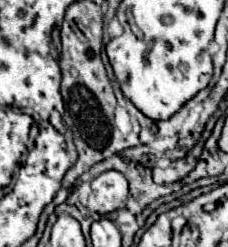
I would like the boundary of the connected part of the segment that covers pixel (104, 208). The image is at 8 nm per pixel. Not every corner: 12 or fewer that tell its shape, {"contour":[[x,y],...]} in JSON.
{"contour":[[119,171],[91,181],[87,209],[99,215],[123,207],[129,183]]}

